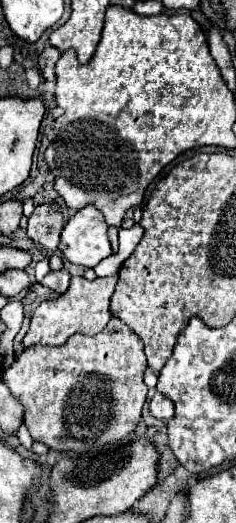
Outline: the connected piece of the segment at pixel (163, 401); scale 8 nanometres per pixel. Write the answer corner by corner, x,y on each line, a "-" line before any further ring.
155,393
155,395
153,395
153,399
151,399
151,403
149,403
149,409
151,409
151,415
153,415
153,417
163,419
163,421
169,421
171,415
175,413
175,411
173,411
173,401
167,399
167,397
161,395
161,393

